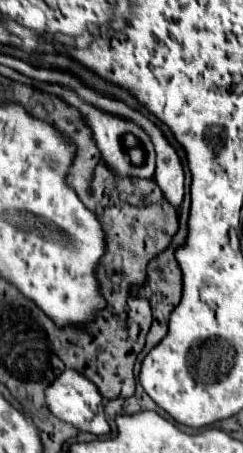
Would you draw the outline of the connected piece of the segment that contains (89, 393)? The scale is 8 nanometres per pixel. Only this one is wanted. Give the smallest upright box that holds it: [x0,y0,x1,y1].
[45,370,109,436]

